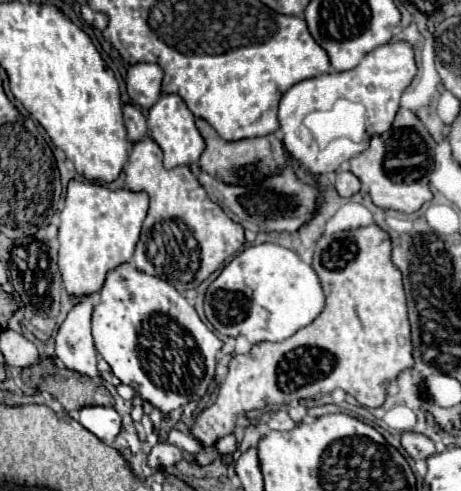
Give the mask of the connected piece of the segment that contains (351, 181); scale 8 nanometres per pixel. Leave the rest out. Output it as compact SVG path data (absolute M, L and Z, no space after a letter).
M339 171L335 179L335 189L341 197L351 197L361 189L361 181L351 171Z

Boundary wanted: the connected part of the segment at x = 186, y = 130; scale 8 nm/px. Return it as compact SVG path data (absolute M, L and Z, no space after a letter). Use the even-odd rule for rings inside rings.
M161 95L161 99L149 109L147 129L149 129L151 139L161 147L163 165L167 169L173 169L177 165L189 165L189 167L195 165L201 151L205 149L205 141L201 139L201 135L195 127L195 117L179 95Z

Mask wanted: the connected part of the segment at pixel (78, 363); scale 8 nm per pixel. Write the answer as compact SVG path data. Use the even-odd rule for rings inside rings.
M83 297L67 315L55 335L55 357L71 371L99 377L97 351L91 337L93 297Z

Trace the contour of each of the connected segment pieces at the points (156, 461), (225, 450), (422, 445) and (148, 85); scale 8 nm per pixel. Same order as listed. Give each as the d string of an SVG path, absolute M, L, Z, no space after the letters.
M157 443L147 455L147 465L151 469L169 467L169 465L175 465L179 459L181 459L181 449L177 449L171 443Z
M225 435L223 439L217 441L215 447L221 455L233 455L237 451L237 439L235 439L235 435Z
M403 433L401 435L401 447L411 455L411 459L427 459L435 455L435 445L431 439L419 433Z
M137 63L127 71L127 93L131 101L143 109L149 109L161 95L163 69L155 63Z

